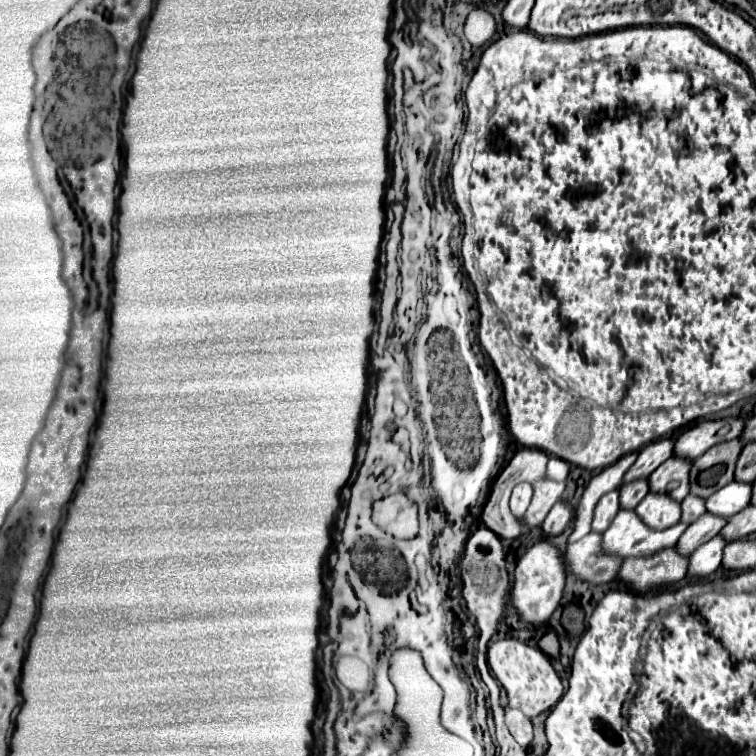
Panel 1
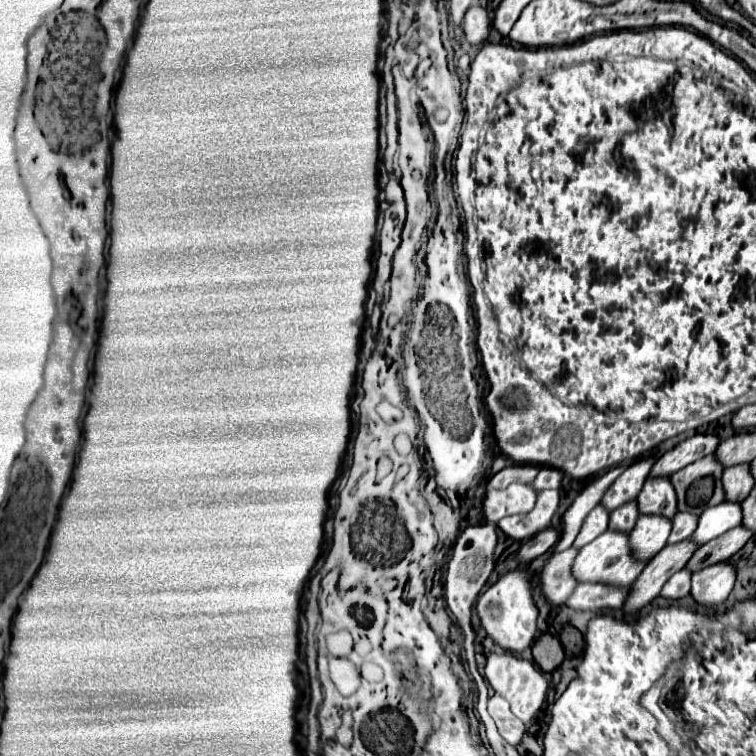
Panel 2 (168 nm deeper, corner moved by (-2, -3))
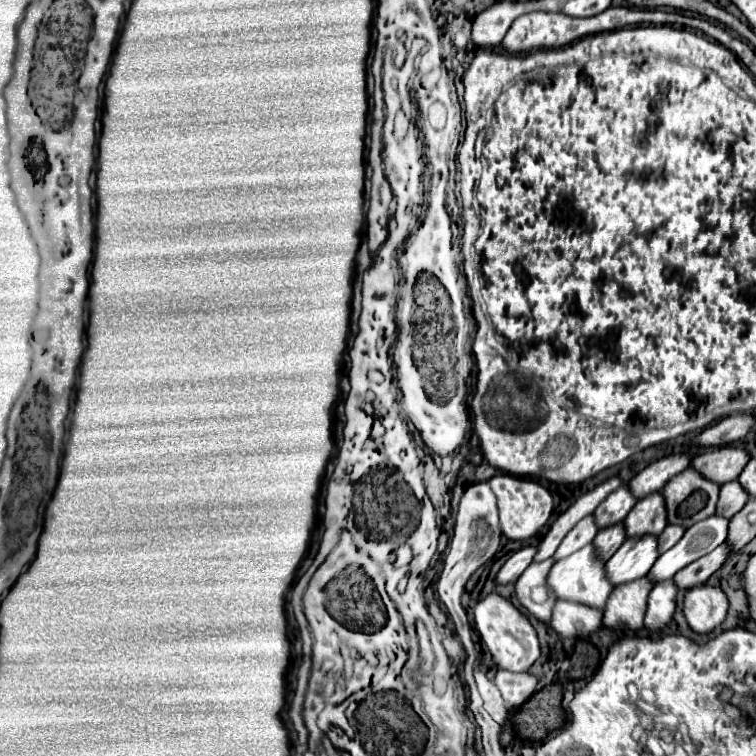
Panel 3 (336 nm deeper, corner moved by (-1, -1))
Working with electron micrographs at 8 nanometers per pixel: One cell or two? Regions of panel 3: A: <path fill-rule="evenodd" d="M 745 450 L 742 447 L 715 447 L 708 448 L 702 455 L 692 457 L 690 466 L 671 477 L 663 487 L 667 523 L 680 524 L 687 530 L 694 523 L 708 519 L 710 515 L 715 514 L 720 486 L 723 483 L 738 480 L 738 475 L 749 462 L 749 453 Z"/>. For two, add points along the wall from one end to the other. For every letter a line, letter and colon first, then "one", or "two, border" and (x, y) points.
A: two, border (690, 466), (707, 478), (712, 479), (719, 486)

